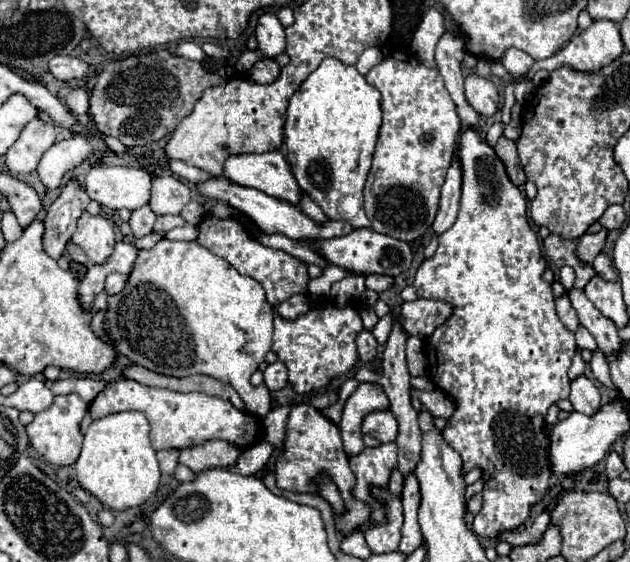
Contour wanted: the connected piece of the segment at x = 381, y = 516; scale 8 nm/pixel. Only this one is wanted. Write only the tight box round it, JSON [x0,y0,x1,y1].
[349,444,397,532]

